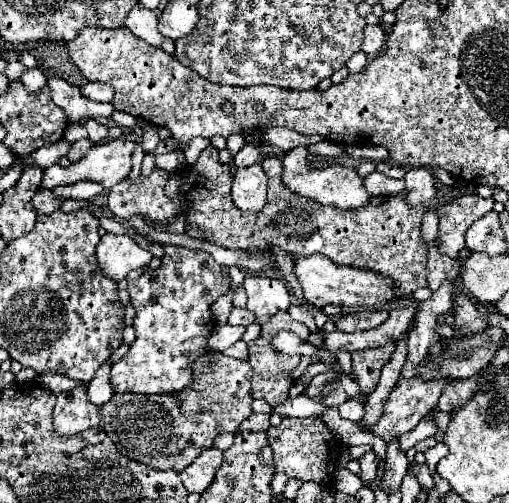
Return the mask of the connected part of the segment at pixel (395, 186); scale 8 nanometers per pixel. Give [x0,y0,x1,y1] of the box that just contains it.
[364,172,405,196]

